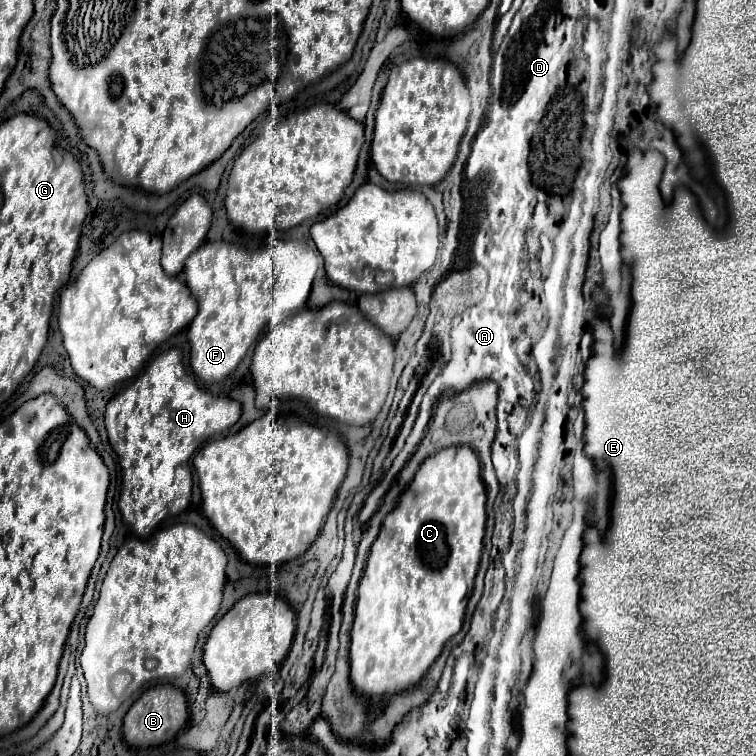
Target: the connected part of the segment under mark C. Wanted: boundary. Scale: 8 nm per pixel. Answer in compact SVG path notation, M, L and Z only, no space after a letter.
M451 446L451 448L443 448L443 450L435 452L433 456L429 456L421 464L421 468L417 470L413 482L403 492L397 508L387 514L387 518L385 518L385 522L381 526L381 534L377 536L377 542L373 542L373 546L371 546L367 568L365 568L365 574L361 578L361 584L359 584L359 596L357 596L357 606L355 606L355 620L353 620L353 628L351 628L351 650L349 650L351 682L353 682L357 692L367 694L367 696L383 696L383 694L397 694L397 692L407 690L409 686L419 682L419 678L437 660L437 656L443 650L443 644L447 640L451 640L461 630L465 606L467 606L467 600L469 600L471 590L473 590L473 580L475 580L475 574L477 574L477 568L479 568L479 560L481 560L481 550L483 550L485 500L487 498L485 498L485 486L483 486L483 480L481 480L481 462L477 464L477 454L469 446Z

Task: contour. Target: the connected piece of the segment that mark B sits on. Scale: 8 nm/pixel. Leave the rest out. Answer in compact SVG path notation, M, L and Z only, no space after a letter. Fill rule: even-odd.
M171 684L151 686L141 694L141 698L129 708L123 720L123 736L131 746L157 746L171 740L187 722L187 698L183 690Z

